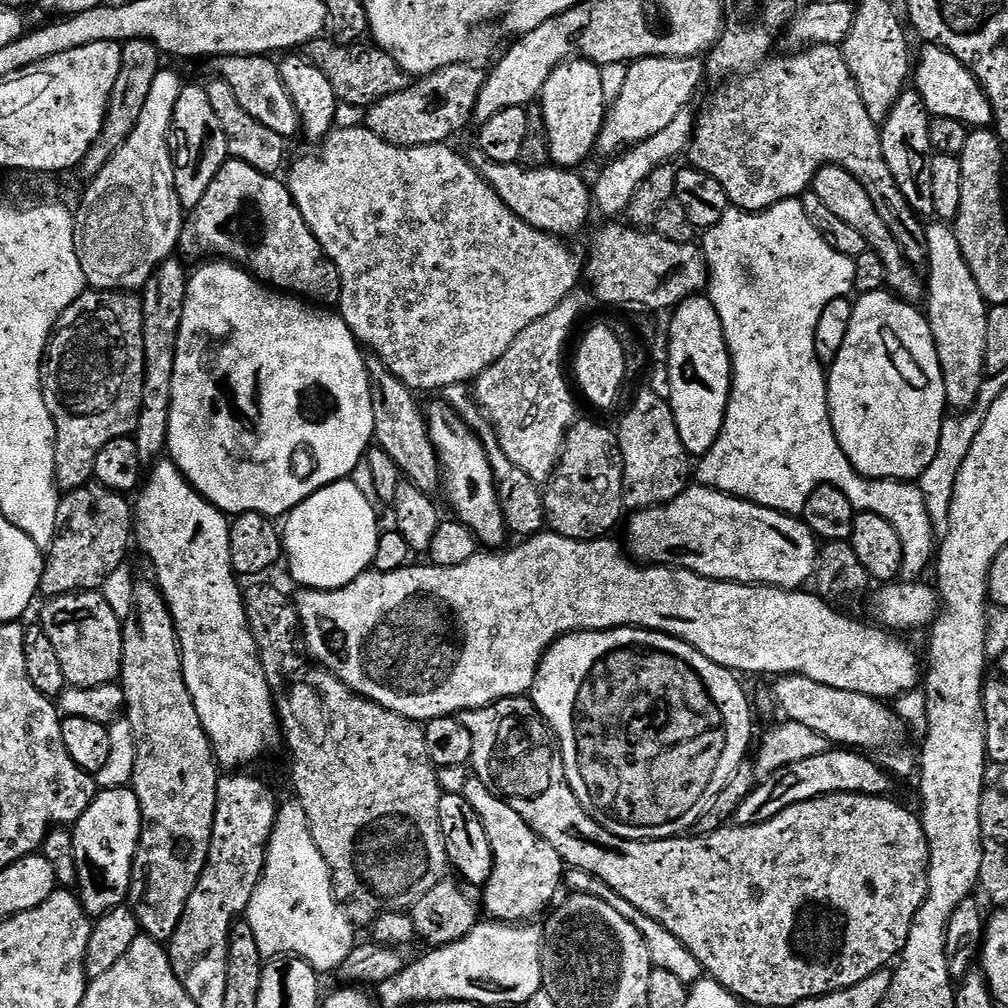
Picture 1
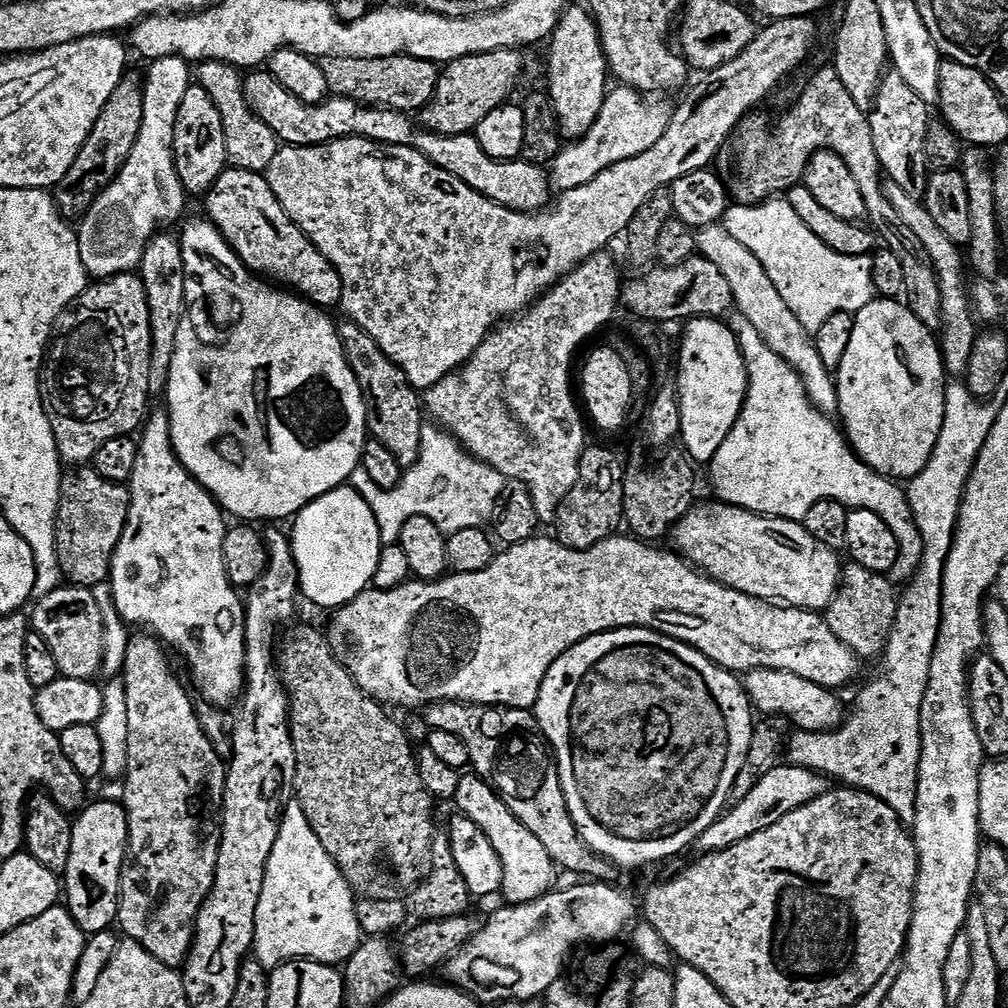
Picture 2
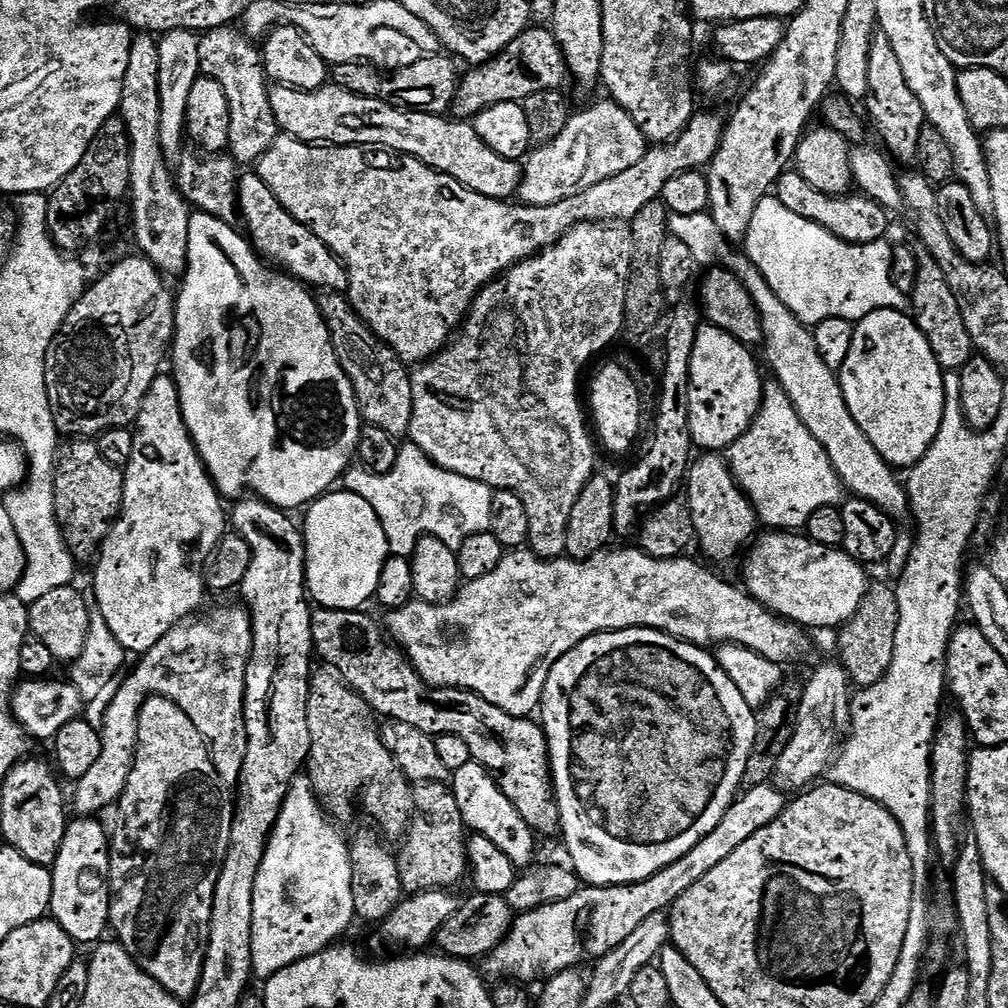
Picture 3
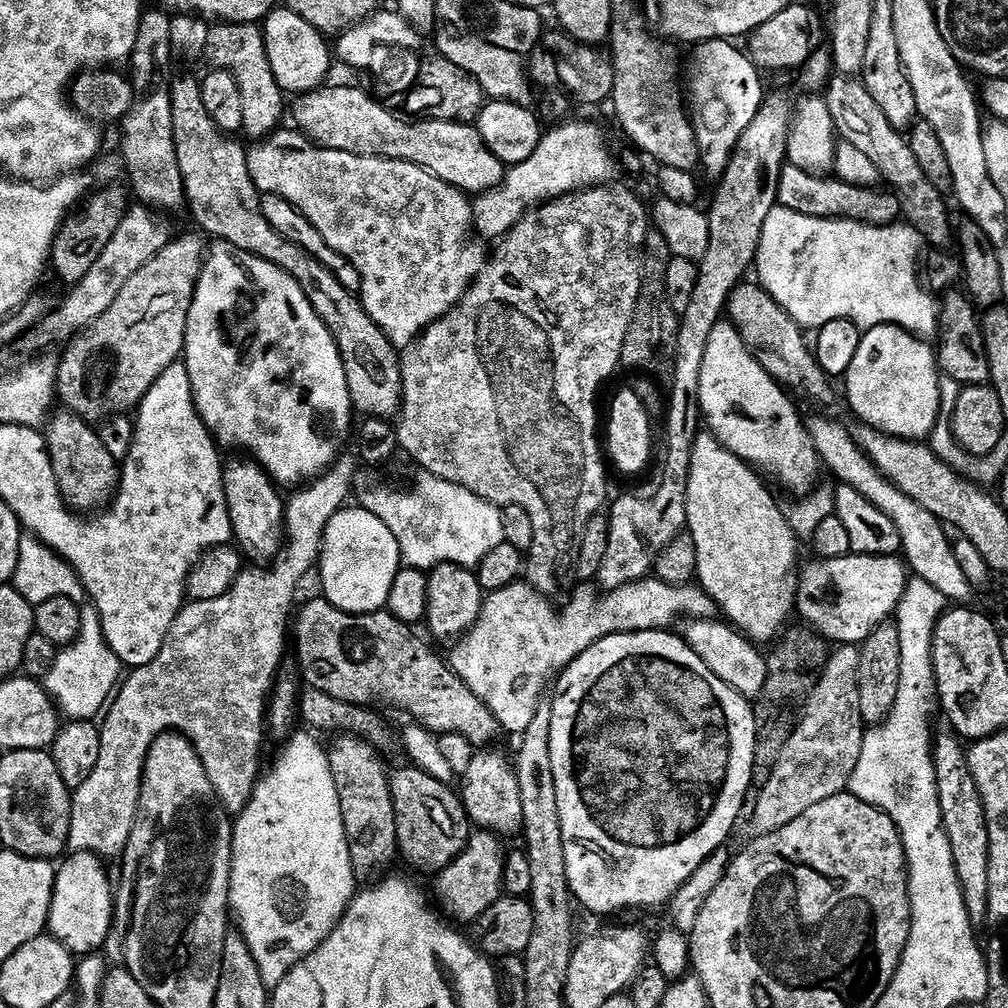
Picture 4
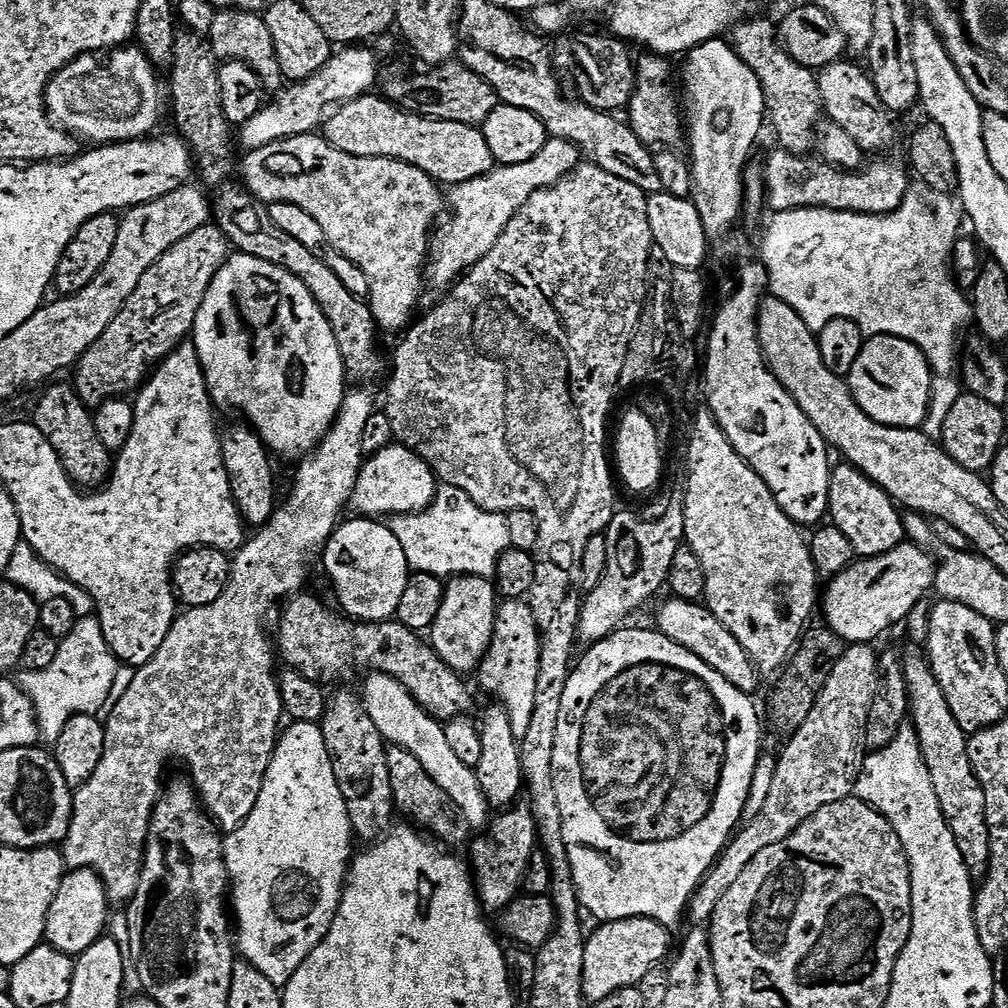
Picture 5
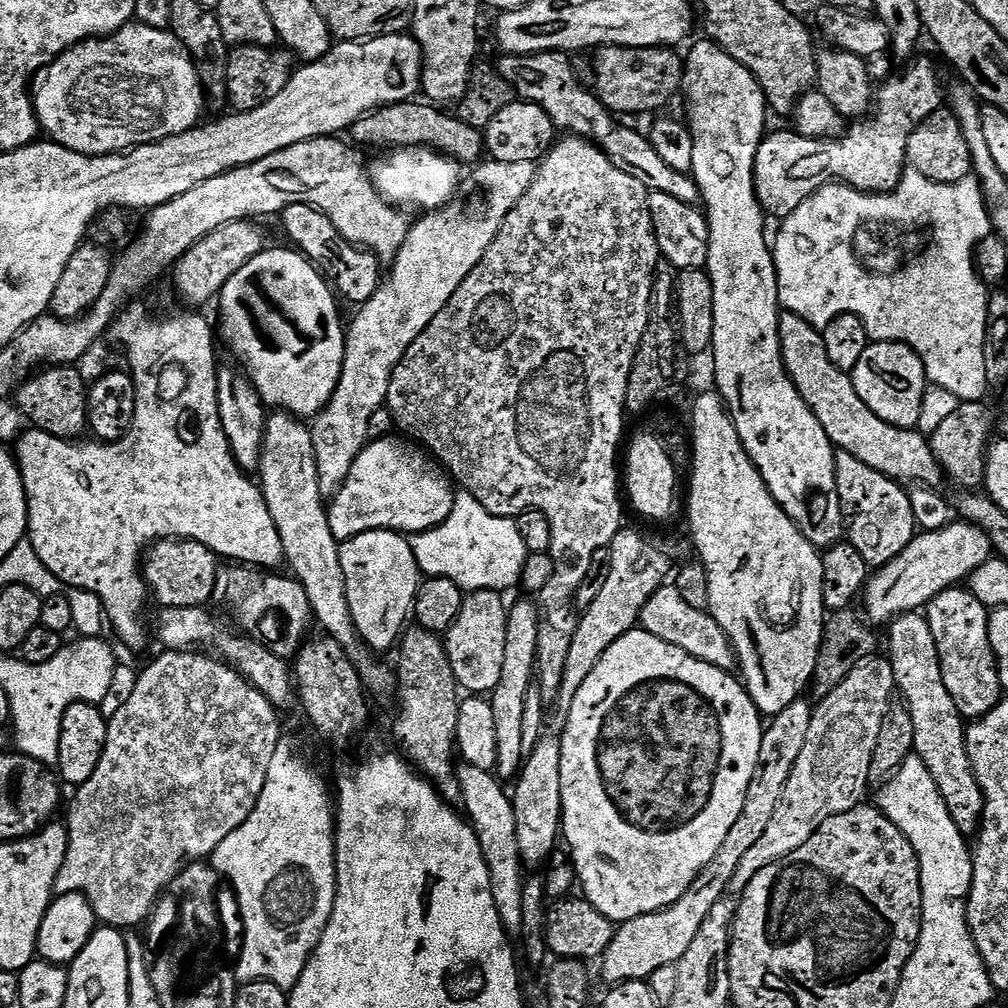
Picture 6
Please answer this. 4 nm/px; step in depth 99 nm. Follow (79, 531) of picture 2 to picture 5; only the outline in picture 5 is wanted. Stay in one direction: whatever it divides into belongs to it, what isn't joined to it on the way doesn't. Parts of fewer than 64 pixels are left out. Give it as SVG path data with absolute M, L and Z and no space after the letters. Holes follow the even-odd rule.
M60 382L49 383L43 389L45 392L37 398L36 409L30 416L31 423L35 424L38 430L42 430L50 446L54 446L73 484L84 490L95 489L112 475L113 453L108 452L106 446L102 446L102 441L98 439L98 430L94 430L93 413L81 402L75 387L71 383L56 383Z

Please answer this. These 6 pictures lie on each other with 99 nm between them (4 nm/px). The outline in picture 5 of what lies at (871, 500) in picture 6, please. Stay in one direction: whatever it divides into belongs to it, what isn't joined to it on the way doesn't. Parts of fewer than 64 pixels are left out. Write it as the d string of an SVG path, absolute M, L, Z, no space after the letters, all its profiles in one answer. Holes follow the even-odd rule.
M840 462L831 469L828 516L831 523L854 546L857 557L881 556L905 543L904 518L895 500L883 492L869 476L853 464Z

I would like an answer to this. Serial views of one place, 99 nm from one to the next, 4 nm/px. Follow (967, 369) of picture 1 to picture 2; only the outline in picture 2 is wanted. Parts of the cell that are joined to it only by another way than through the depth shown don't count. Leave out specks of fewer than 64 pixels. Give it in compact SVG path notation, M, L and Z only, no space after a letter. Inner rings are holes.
M893 180L885 183L884 193L886 198L890 198L890 206L894 206L898 218L902 218L902 222L906 226L910 226L910 230L914 230L914 234L918 234L922 246L926 246L926 254L930 254L930 262L934 266L938 278L938 290L942 290L944 299L942 321L944 340L942 336L939 341L940 353L944 359L944 371L952 378L963 377L966 366L970 362L970 350L974 350L974 342L978 335L978 321L970 303L970 288L967 283L964 285L965 253L962 251L961 245L950 242L950 238L946 238L946 233L935 224L934 218L930 218L930 210L926 210L923 200L910 198L910 194L906 194L906 190L902 190L902 186L898 186L898 182Z

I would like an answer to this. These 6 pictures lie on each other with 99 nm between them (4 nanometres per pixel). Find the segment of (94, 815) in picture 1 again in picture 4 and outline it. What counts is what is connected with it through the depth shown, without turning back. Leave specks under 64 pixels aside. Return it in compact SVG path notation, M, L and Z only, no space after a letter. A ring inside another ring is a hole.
M76 850L71 855L63 861L64 865L59 865L56 874L47 931L55 940L65 944L69 952L83 958L99 953L108 940L112 924L114 928L114 884L108 881L105 861L97 853Z

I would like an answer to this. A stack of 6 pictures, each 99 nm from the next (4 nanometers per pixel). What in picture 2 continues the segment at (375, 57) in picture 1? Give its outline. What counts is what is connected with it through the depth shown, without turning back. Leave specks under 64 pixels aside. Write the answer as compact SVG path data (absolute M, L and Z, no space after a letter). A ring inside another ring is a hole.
M407 54L376 58L327 56L319 65L322 74L326 74L326 86L333 97L405 114L419 113L428 105L430 98L434 98L441 73L432 62Z

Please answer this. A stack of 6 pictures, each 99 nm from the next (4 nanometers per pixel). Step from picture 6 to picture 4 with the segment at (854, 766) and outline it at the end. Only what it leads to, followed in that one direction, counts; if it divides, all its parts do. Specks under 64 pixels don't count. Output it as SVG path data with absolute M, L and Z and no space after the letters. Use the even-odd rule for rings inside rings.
M842 644L829 655L828 664L802 709L796 729L792 731L791 738L786 742L770 774L770 782L766 782L766 786L759 789L756 813L752 816L753 833L776 832L794 818L798 818L798 814L810 810L810 806L816 806L818 802L834 798L839 792L845 791L848 779L854 772L854 766L858 766L865 731L866 725L860 709L860 649L855 644Z

